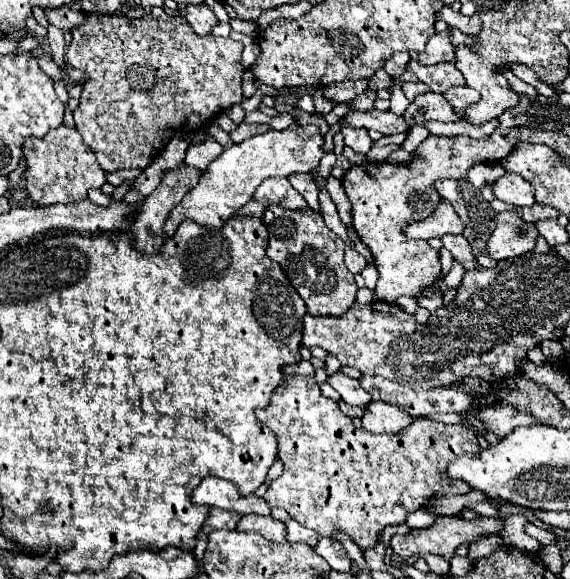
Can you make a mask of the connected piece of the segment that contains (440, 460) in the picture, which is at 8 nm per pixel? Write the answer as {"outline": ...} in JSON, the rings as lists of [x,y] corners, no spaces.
{"outline":[[[285,378],[285,386],[277,388],[271,396],[269,408],[257,408],[255,414],[275,432],[279,440],[279,458],[285,464],[283,474],[269,484],[263,496],[265,502],[271,508],[287,510],[291,518],[313,528],[321,536],[335,538],[335,530],[341,528],[365,550],[377,544],[377,536],[385,526],[403,524],[407,514],[423,508],[427,500],[435,496],[465,494],[471,490],[461,480],[453,480],[453,484],[449,484],[441,478],[441,474],[445,474],[445,464],[459,458],[463,452],[477,454],[481,450],[477,436],[465,426],[449,426],[427,418],[415,418],[413,424],[397,436],[357,430],[351,418],[341,412],[337,402],[325,398],[311,378]]]}

